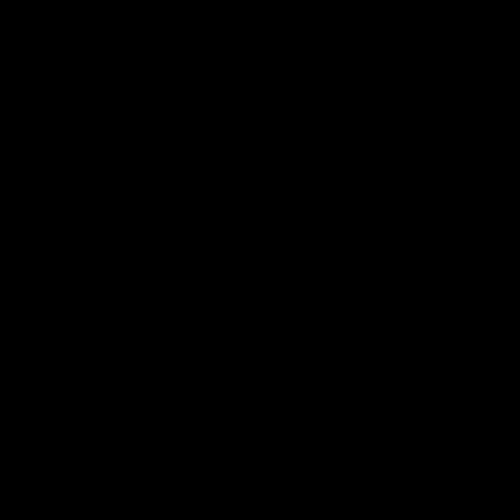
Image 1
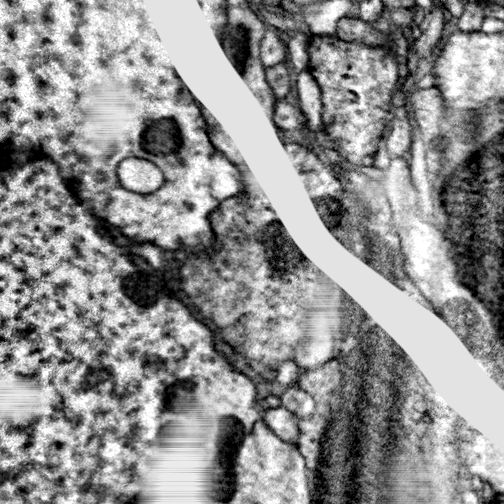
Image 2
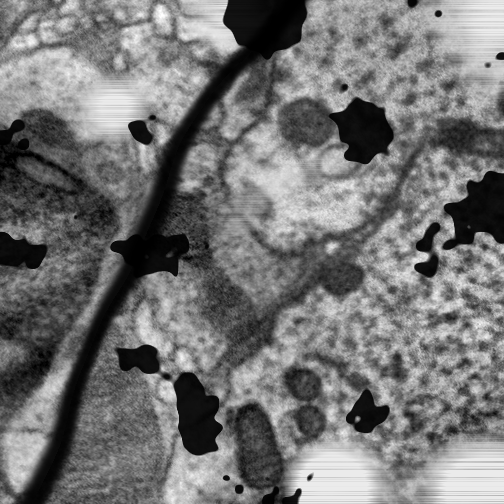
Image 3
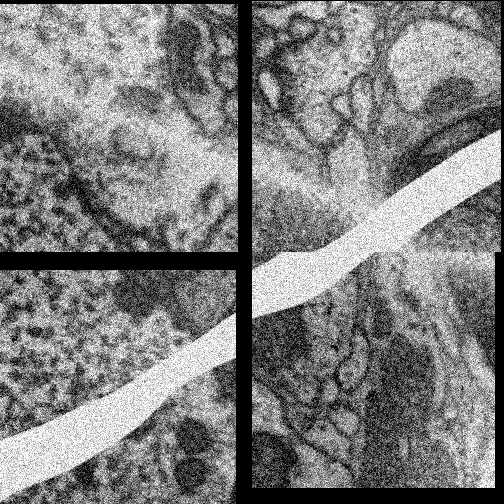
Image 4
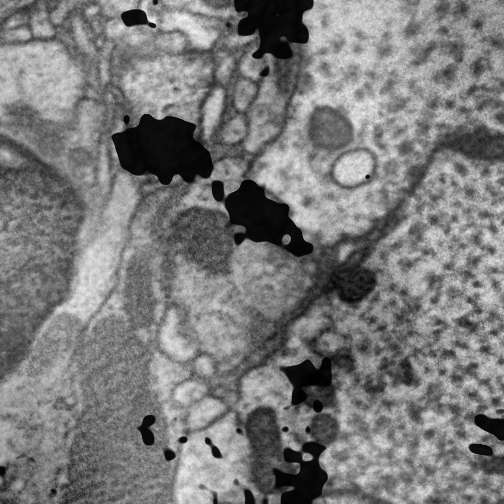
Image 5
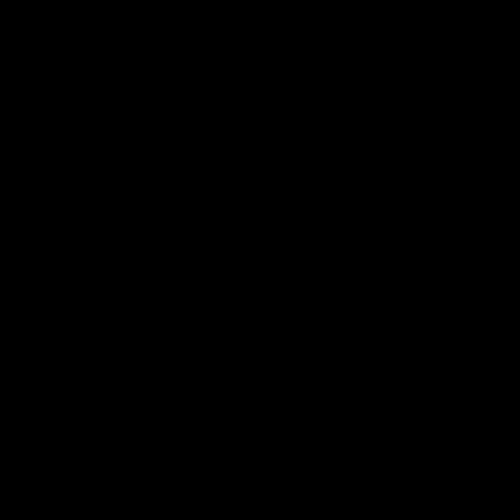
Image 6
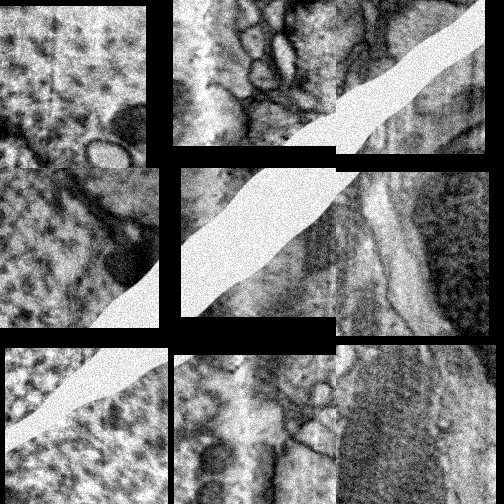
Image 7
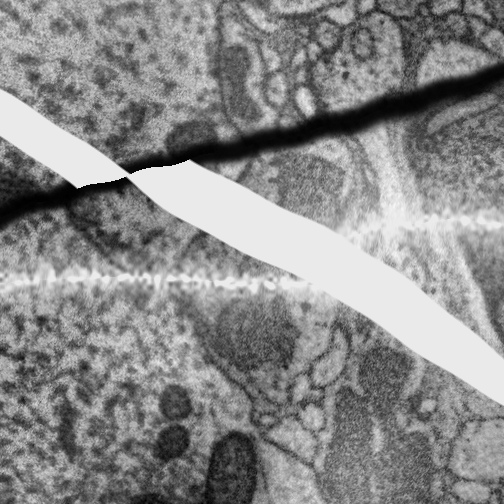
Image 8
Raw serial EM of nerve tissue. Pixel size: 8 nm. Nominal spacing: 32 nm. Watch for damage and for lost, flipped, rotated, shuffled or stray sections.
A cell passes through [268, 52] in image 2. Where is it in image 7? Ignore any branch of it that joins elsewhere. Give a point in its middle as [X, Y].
[250, 16]

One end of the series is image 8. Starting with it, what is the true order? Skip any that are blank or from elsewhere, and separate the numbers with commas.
8, 4, 3, 7, 5, 2

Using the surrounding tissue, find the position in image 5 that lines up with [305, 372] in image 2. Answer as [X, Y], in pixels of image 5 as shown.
[186, 363]

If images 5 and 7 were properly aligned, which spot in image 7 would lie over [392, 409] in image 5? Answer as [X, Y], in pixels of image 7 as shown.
[133, 460]

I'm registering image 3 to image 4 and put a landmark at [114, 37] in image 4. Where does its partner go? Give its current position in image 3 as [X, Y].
[324, 49]

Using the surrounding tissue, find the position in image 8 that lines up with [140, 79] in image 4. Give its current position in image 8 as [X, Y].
[193, 112]

